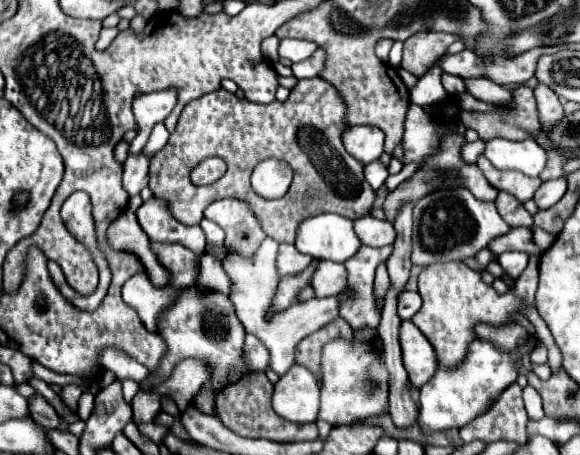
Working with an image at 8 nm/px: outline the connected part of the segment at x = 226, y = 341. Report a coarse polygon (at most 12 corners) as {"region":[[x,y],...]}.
{"region":[[191,286],[163,314],[167,350],[149,384],[203,358],[215,376],[195,402],[213,414],[229,368],[243,364],[245,328],[223,294]]}

